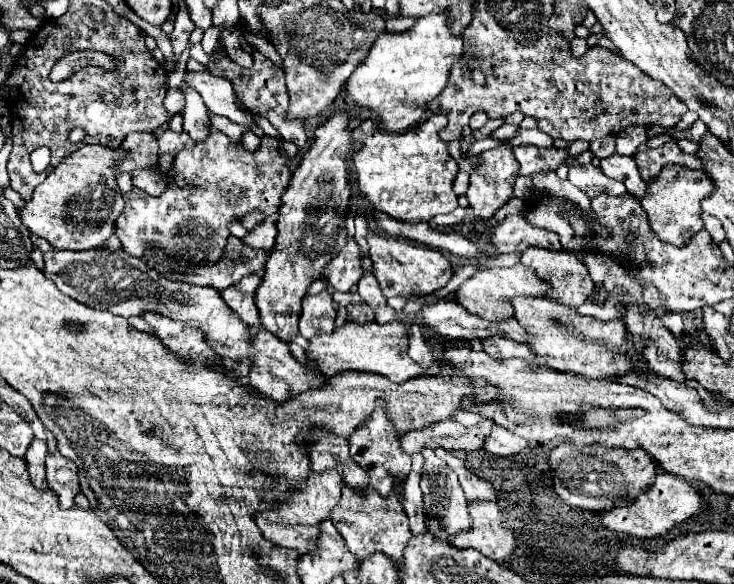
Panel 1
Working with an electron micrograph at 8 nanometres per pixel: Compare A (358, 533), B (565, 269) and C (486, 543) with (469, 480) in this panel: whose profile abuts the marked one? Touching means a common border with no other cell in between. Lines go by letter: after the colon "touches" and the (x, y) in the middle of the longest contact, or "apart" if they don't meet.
A: apart
B: apart
C: touches (483, 499)

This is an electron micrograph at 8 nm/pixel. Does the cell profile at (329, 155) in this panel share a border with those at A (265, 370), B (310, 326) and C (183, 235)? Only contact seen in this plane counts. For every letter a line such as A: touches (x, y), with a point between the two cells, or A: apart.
A: touches (274, 334)
B: touches (300, 311)
C: touches (282, 193)

